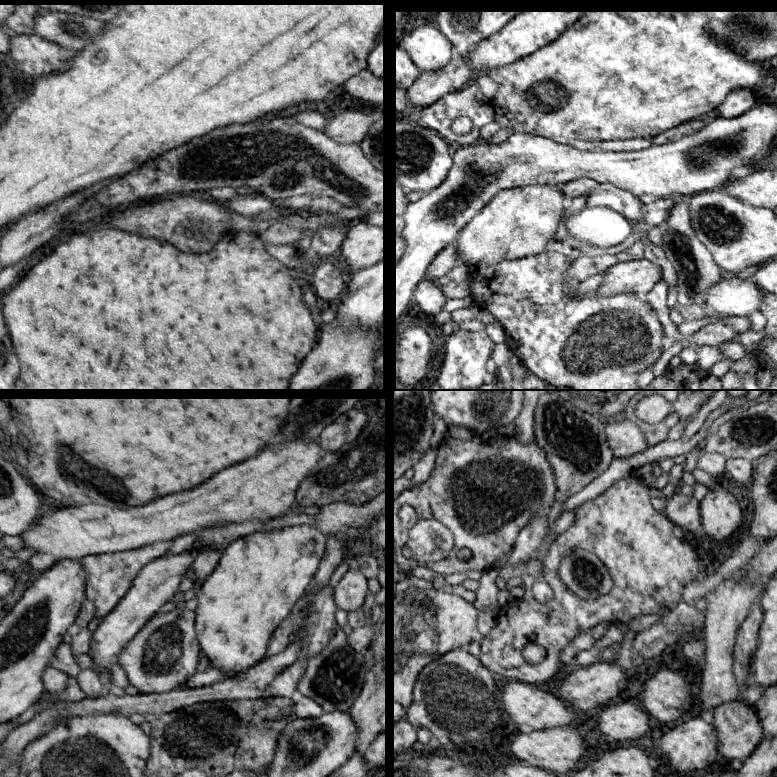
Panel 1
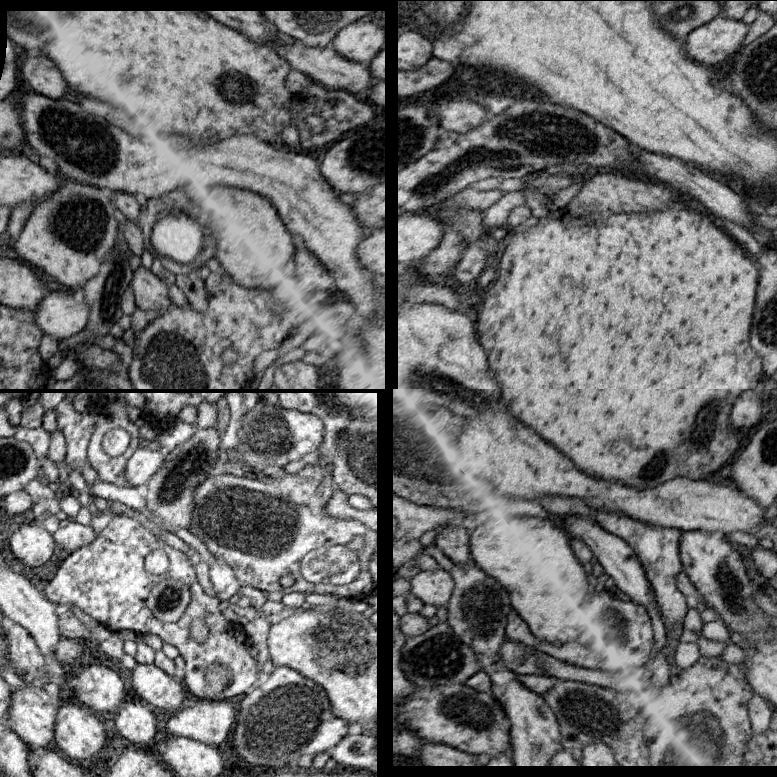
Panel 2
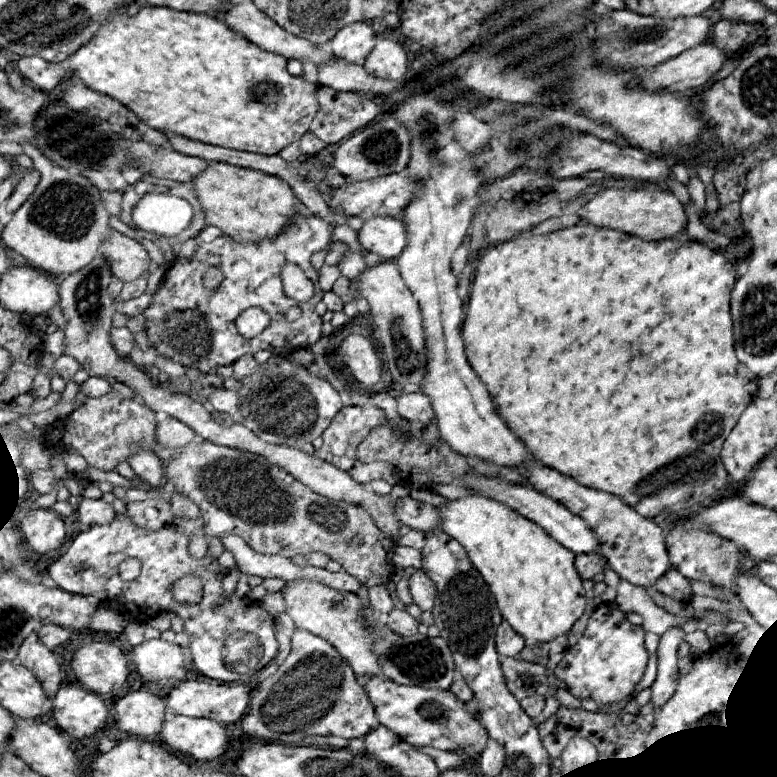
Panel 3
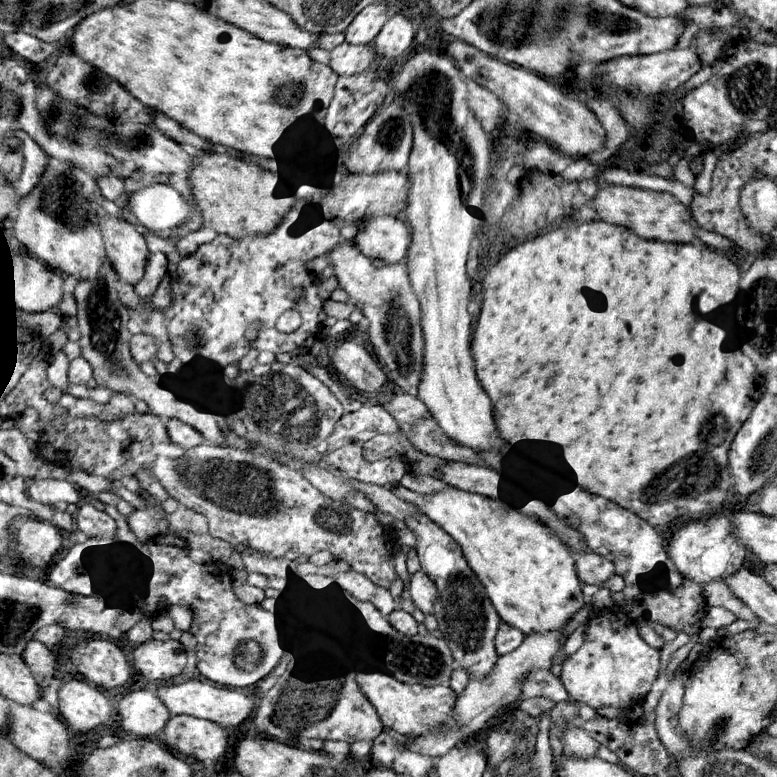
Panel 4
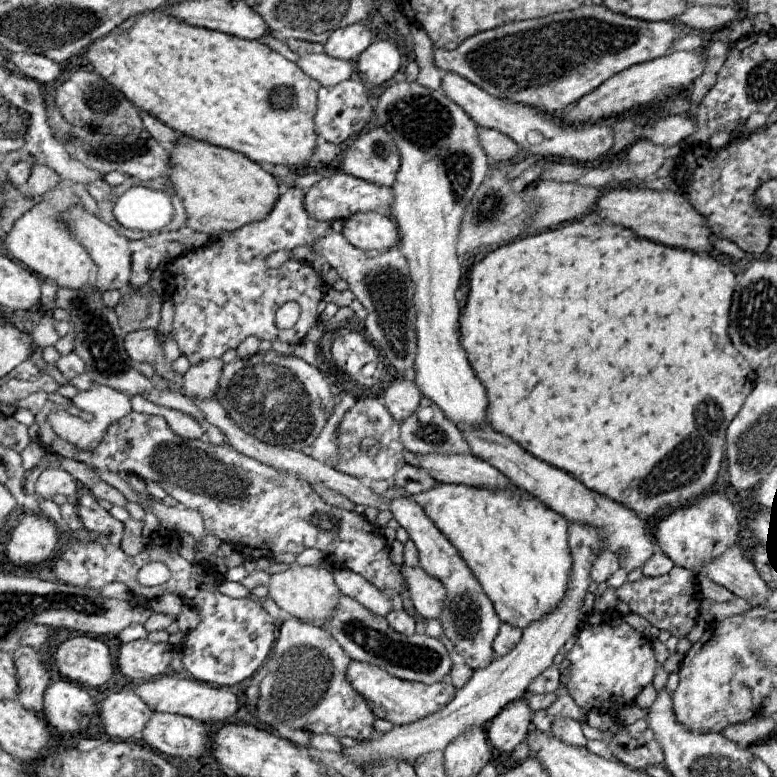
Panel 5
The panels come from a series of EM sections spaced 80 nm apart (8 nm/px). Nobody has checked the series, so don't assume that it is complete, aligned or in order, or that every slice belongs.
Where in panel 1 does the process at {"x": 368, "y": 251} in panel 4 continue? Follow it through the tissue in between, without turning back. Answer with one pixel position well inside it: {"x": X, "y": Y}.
{"x": 365, "y": 246}

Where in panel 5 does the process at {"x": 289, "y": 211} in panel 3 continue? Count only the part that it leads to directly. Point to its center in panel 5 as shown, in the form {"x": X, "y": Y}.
{"x": 222, "y": 190}

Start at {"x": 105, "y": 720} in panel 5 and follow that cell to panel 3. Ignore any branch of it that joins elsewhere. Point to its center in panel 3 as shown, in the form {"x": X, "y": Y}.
{"x": 141, "y": 714}

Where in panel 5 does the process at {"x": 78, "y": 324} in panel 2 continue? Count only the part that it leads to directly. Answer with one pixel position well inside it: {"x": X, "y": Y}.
{"x": 9, "y": 285}

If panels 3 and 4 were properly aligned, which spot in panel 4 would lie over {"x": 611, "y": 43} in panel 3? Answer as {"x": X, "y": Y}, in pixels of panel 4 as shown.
{"x": 600, "y": 24}

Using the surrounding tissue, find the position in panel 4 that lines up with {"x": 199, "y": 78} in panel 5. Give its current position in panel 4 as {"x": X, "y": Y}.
{"x": 209, "y": 73}

